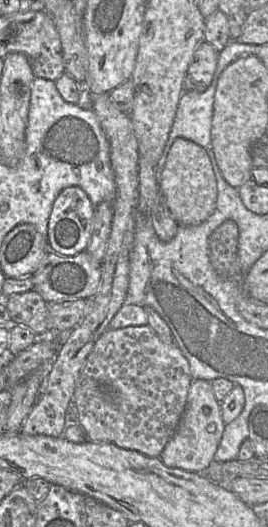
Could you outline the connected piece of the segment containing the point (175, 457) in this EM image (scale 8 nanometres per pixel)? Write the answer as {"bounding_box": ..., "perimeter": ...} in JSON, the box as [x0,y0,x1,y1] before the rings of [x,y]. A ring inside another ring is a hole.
{"bounding_box":[159,379,225,472],"perimeter":[[[202,379],[192,380],[177,429],[159,458],[171,468],[202,472],[214,461],[225,425],[220,402],[215,397],[211,382]]]}

